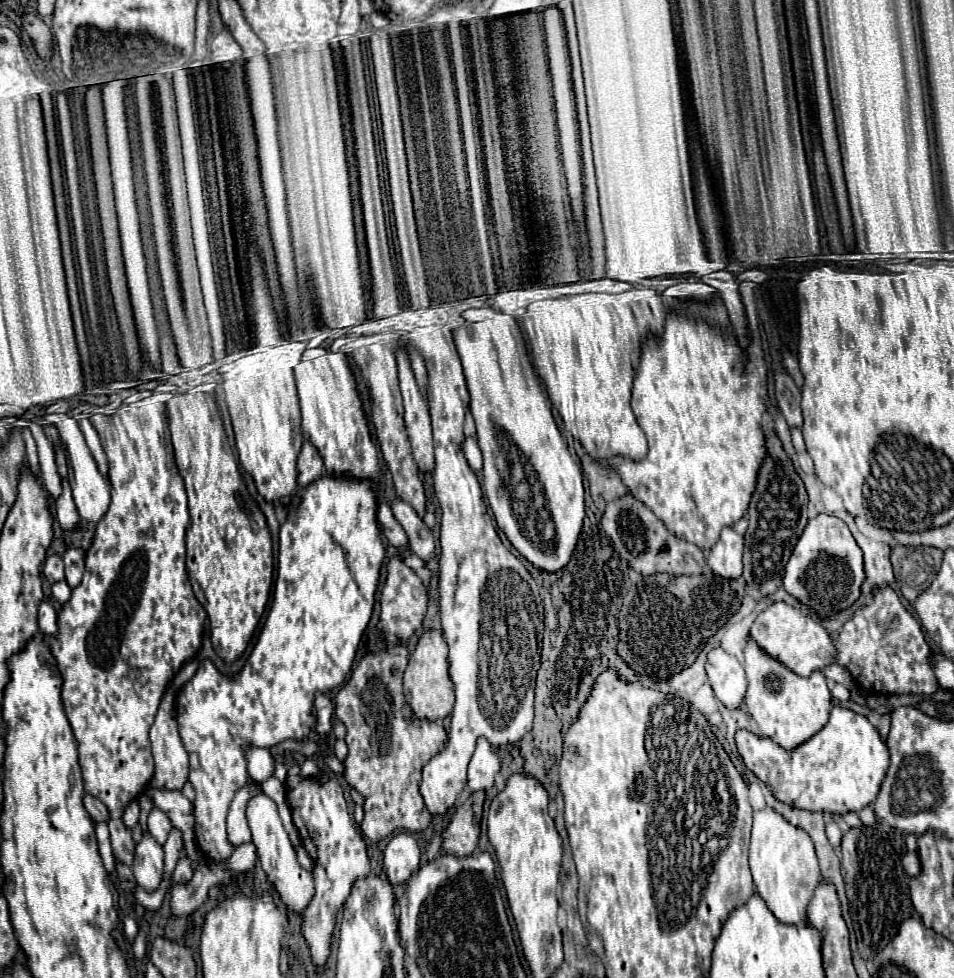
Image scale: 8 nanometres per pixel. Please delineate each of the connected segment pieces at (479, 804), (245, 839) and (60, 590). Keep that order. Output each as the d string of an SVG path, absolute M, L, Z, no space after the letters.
M473 792L451 814L449 826L443 832L443 850L455 856L471 856L479 842L479 822L483 814L485 792Z
M249 784L245 788L241 788L233 802L231 802L231 808L229 808L229 814L227 814L227 836L229 836L229 844L233 848L241 846L241 844L249 844L251 842L251 830L247 826L247 818L245 818L245 806L247 806L247 800L249 796L255 796L259 794L259 788L257 784Z
M65 580L53 584L53 598L55 598L57 602L65 604L65 602L69 600L69 596L71 596L71 588L69 588L69 584L67 584Z

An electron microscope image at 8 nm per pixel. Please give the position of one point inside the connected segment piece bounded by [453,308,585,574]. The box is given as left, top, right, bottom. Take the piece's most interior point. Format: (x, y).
(539, 500)

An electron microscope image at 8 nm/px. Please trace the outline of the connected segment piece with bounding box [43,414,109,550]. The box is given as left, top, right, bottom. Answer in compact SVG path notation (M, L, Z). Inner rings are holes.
M45 414L43 416L47 422L53 422L61 434L61 440L65 444L65 450L67 450L67 456L69 456L69 468L71 468L71 478L69 478L69 484L71 484L71 490L73 490L73 500L75 500L75 506L81 514L81 520L83 520L83 526L89 530L89 532L77 532L73 534L73 540L71 540L71 534L65 536L67 544L71 546L79 546L83 550L89 548L91 544L91 534L93 534L93 528L97 524L97 520L101 520L101 516L107 512L109 508L109 486L105 482L105 478L101 476L101 472L97 470L97 464L85 444L85 438L83 438L83 432L77 424L75 418L71 418L69 414Z

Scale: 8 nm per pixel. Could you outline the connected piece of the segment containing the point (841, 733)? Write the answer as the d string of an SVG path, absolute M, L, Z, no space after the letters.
M833 706L829 722L825 724L823 730L819 730L813 738L809 738L807 742L803 742L793 750L785 750L771 738L757 736L749 730L737 730L735 742L745 766L771 788L777 800L809 812L829 812L829 814L845 814L851 810L859 812L861 808L869 806L875 800L881 780L885 778L885 772L889 768L889 752L885 748L885 742L879 738L879 732L871 726L871 722L865 716L855 714L841 706Z

